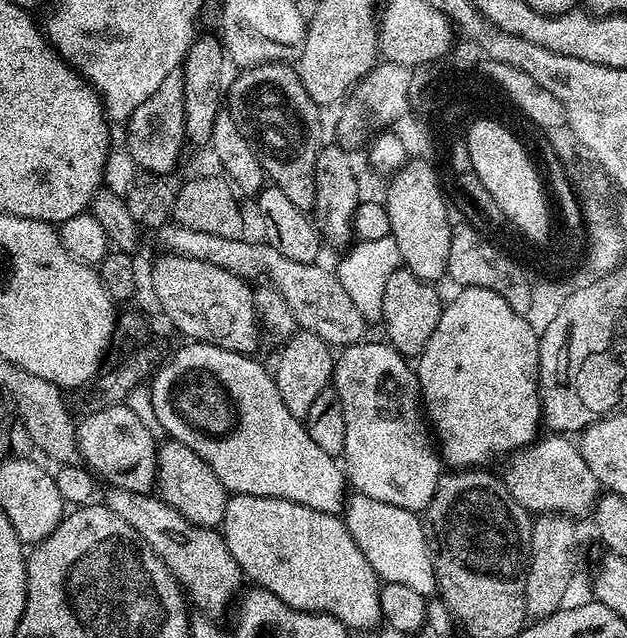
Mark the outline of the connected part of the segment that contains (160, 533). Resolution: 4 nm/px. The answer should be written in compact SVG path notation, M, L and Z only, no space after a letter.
M107 486L106 506L116 517L123 519L164 561L164 565L177 579L179 587L188 596L189 602L198 606L197 610L207 619L221 620L226 610L231 610L236 596L244 583L240 565L232 557L228 545L217 530L208 527L195 527L183 515L176 513L157 494L132 493L128 489Z

